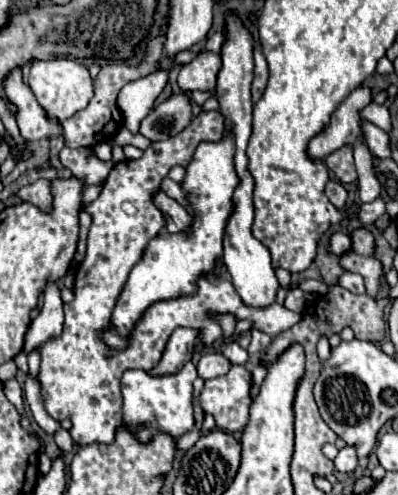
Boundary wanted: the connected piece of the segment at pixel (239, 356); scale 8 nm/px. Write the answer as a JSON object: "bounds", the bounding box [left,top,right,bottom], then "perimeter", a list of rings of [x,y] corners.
{"bounds":[220,341,248,363],"perimeter":[[[236,341],[224,343],[224,345],[220,347],[220,351],[222,351],[222,355],[226,355],[232,363],[246,363],[246,361],[248,361],[248,351],[242,349]]]}

